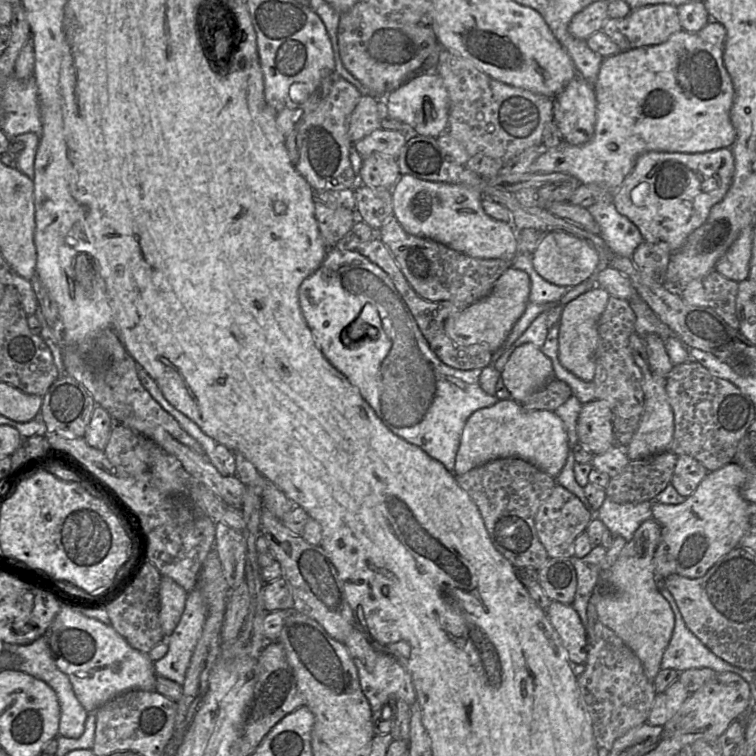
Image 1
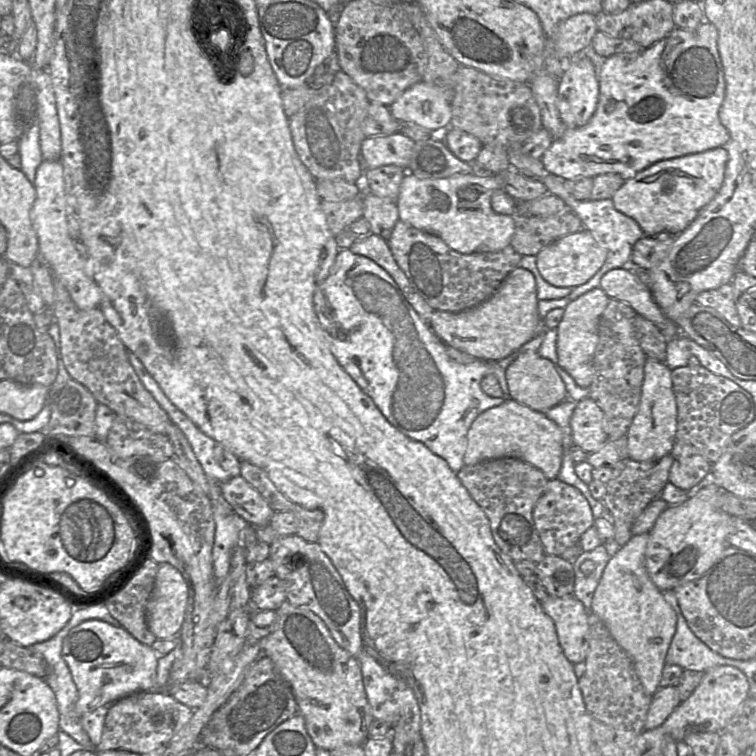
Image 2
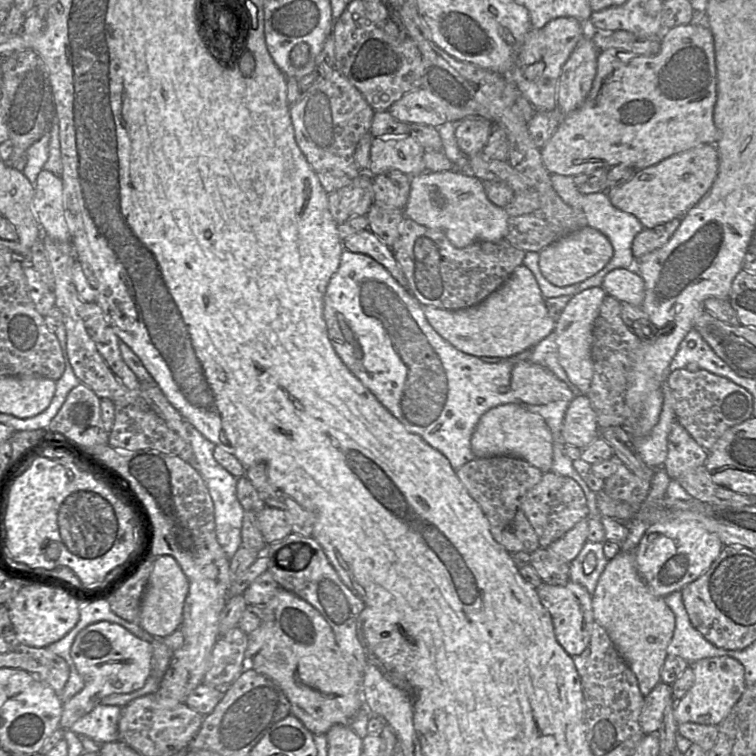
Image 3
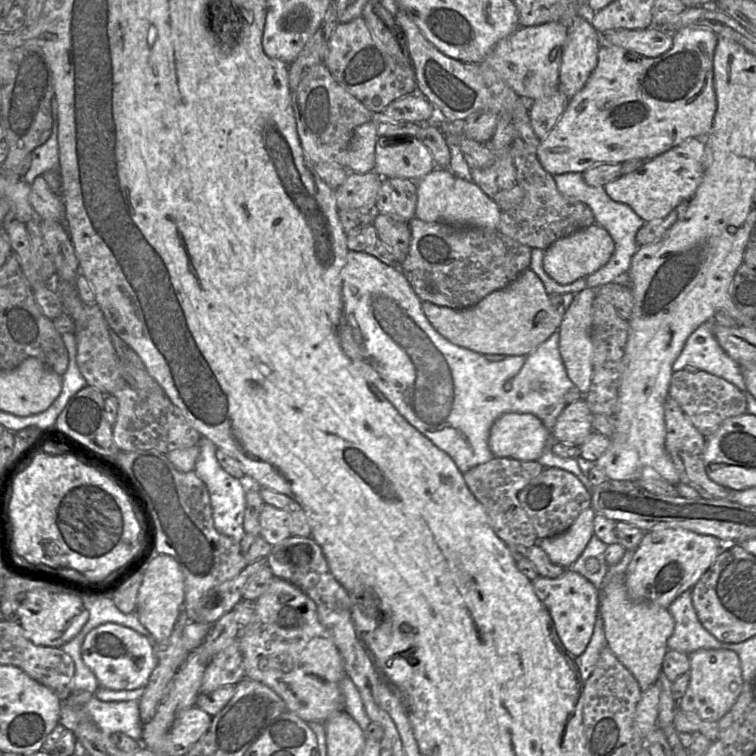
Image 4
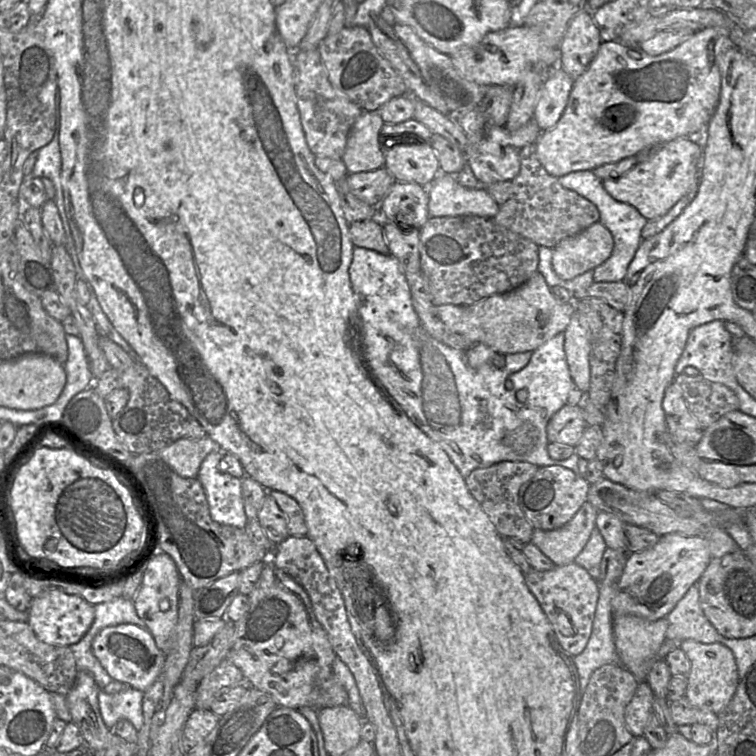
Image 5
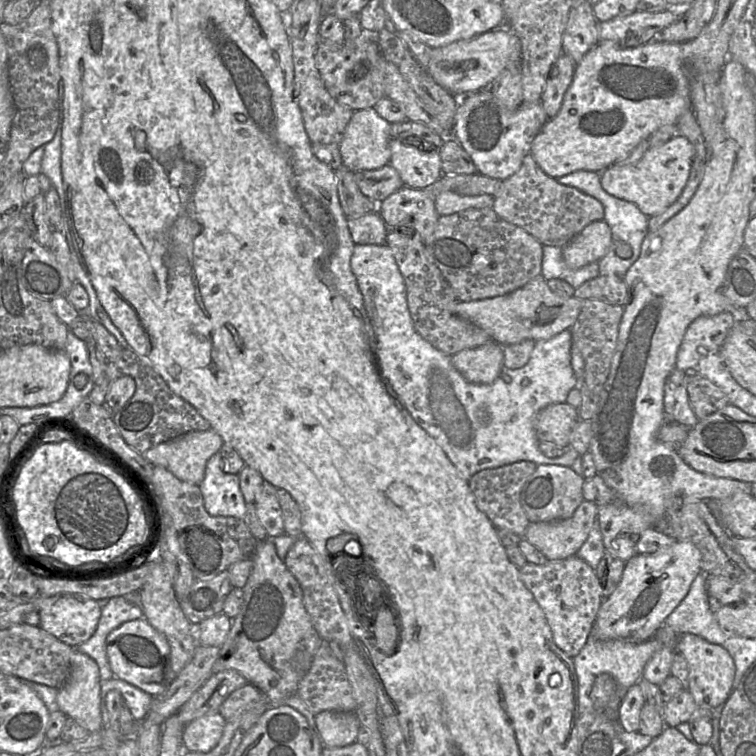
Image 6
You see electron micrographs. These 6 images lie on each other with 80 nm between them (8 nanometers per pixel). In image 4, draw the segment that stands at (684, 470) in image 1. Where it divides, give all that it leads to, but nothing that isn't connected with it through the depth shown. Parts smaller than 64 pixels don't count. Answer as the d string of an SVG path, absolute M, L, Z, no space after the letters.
M668 397L665 403L666 450L669 455L678 451L686 451L694 455L702 455L706 438L692 424L679 404Z

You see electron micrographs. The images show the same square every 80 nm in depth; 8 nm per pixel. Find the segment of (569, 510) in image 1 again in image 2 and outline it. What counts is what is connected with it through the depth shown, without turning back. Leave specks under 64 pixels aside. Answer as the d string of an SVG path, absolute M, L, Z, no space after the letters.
M550 479L533 509L533 520L545 555L560 556L568 548L578 545L582 534L593 526L594 517L587 499L574 486L559 479Z

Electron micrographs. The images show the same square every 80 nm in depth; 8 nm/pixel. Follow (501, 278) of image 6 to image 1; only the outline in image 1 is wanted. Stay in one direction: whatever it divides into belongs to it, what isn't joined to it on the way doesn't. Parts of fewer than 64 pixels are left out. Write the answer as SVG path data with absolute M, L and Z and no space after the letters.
M394 215L386 220L376 236L391 252L411 288L428 301L451 301L458 306L470 306L487 297L497 279L512 267L512 260L473 258L432 239L410 235Z

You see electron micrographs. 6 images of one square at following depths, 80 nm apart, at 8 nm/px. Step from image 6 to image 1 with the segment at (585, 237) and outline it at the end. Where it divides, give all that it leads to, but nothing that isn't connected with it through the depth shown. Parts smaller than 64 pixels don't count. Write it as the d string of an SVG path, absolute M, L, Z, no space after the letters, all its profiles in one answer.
M548 232L532 254L535 271L546 281L565 287L574 287L589 278L599 263L599 254L585 240L561 232Z

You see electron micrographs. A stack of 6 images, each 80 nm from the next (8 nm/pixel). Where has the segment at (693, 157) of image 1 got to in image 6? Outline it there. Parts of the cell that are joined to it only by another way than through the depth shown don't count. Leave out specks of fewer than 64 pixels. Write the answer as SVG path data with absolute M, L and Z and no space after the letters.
M675 135L659 147L648 148L642 158L629 165L611 165L600 174L601 186L610 195L635 204L647 217L666 210L684 189L692 166L694 147L683 135Z

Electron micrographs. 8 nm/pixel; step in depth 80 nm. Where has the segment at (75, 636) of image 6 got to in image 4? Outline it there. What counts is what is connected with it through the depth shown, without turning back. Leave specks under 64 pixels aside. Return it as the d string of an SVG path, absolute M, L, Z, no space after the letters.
M34 589L25 595L18 608L18 622L25 636L39 646L61 648L81 631L88 619L88 609L82 598L74 593Z

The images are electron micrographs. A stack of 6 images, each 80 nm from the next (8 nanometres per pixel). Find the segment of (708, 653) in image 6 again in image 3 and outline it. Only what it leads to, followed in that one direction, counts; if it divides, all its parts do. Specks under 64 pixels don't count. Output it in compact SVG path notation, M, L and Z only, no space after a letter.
M719 656L700 659L689 667L694 672L694 683L685 696L676 701L674 718L678 724L692 722L718 726L730 713L747 687L744 666L730 656Z

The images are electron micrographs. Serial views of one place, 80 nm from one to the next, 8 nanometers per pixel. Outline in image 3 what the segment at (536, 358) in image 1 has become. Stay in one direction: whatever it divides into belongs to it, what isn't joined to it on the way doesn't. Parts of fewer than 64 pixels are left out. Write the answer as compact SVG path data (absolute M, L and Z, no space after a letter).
M530 360L513 365L509 388L521 404L545 405L559 400L571 402L576 397L553 372Z

